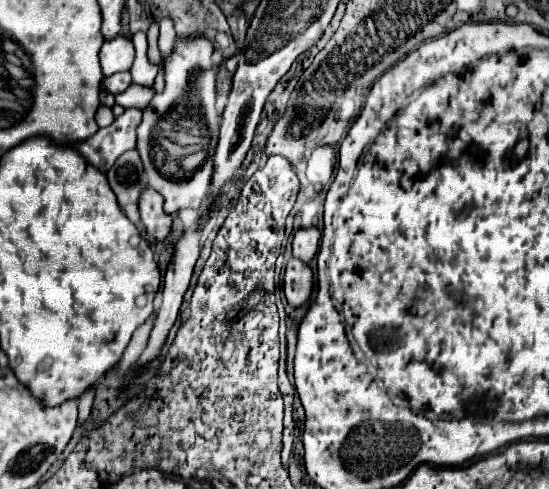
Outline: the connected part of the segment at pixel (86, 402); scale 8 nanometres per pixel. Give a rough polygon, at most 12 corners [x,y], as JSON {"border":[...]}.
{"border":[[95,386],[78,399],[78,425],[90,416]]}

